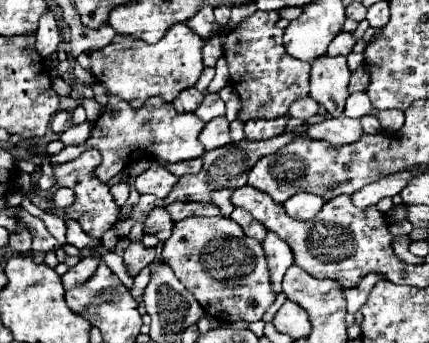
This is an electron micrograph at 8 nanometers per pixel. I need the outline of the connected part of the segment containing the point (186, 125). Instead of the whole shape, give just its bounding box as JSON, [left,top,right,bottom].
[50,97,204,181]

